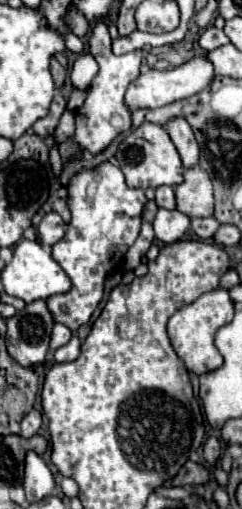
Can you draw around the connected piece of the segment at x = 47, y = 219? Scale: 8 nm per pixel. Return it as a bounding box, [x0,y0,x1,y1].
[38,213,64,245]

